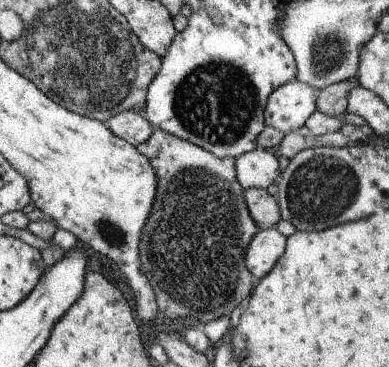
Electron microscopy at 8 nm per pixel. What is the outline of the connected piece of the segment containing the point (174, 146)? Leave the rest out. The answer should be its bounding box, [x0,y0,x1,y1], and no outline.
[136,128,258,328]

